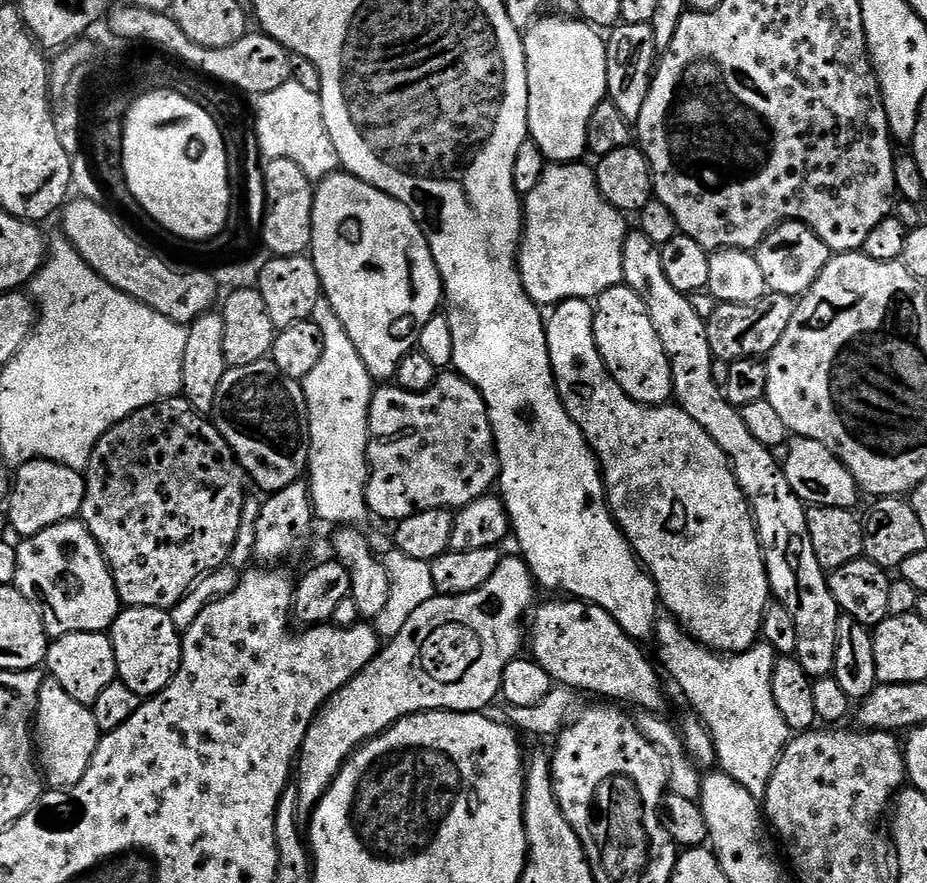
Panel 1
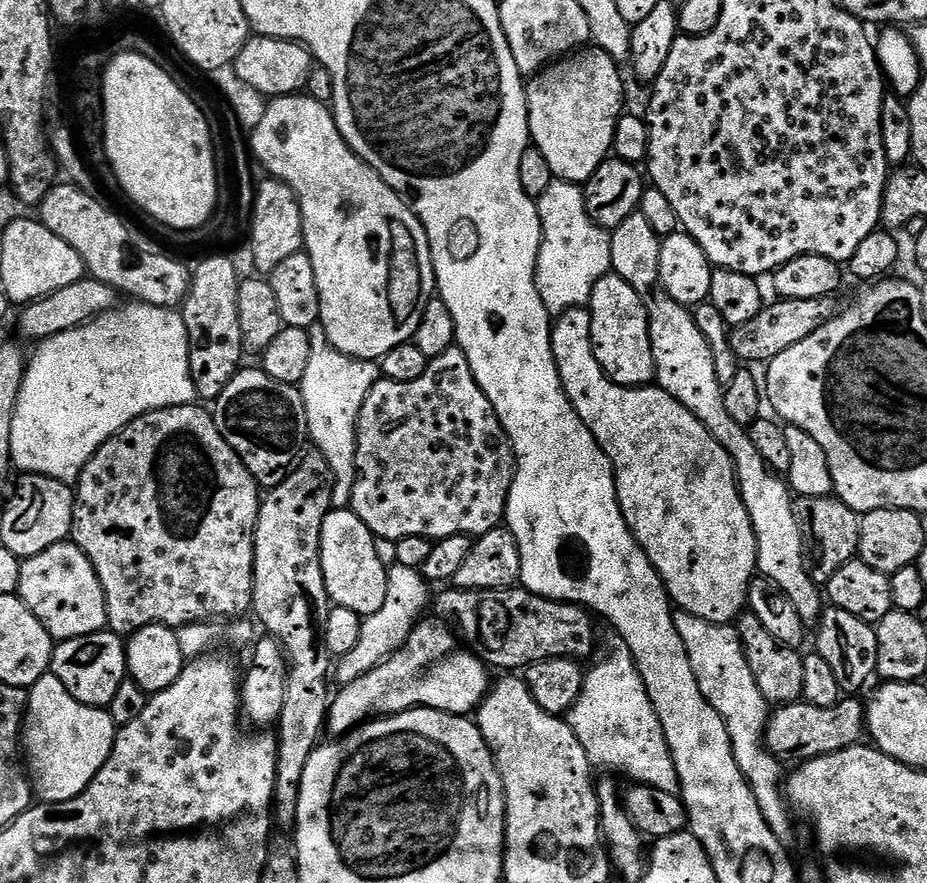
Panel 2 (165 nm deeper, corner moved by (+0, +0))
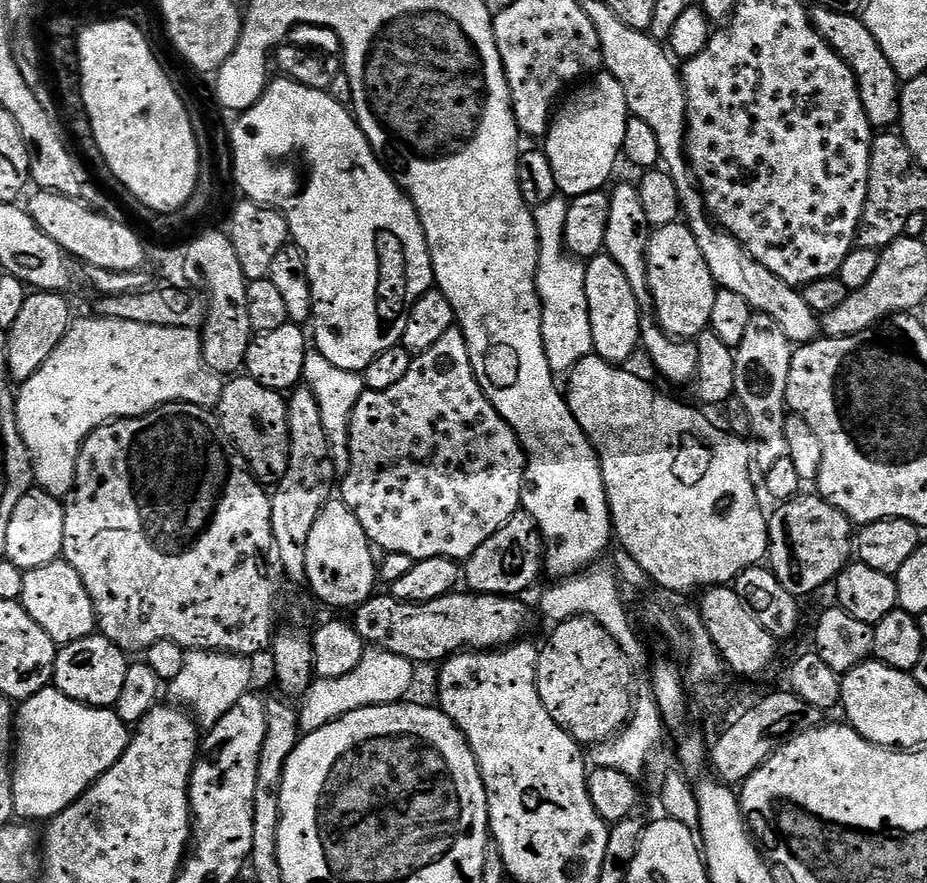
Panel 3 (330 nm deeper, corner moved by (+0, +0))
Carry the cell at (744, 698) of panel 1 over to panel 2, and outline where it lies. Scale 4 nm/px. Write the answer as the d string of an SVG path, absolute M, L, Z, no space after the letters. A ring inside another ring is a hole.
M676 610L672 617L674 630L678 630L682 646L686 646L690 670L694 670L694 678L698 678L698 690L702 690L706 702L710 702L726 722L730 746L734 746L734 762L738 762L738 770L742 770L746 782L752 787L758 810L762 810L770 830L774 830L778 839L791 841L793 813L782 791L782 764L764 747L764 728L768 725L770 705L766 698L762 698L758 682L754 682L754 670L750 670L750 662L746 662L739 632L732 624L711 624L689 612Z

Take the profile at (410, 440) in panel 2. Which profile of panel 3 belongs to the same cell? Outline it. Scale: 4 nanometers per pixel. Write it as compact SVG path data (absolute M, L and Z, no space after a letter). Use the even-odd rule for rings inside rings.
M458 326L446 330L446 334L442 334L442 338L434 342L434 346L430 346L430 350L419 353L413 359L410 370L406 370L406 378L402 378L402 382L390 386L390 390L381 392L365 390L361 394L358 406L354 406L352 411L348 437L350 438L352 468L349 472L343 473L338 492L344 504L356 515L358 522L362 522L362 530L366 530L369 540L377 549L384 548L385 553L406 554L414 562L426 558L450 558L463 562L470 558L470 554L474 554L474 550L478 550L478 546L482 546L482 542L486 542L486 538L490 538L490 534L498 534L498 530L502 530L502 526L510 522L513 514L521 511L520 499L526 479L528 457L520 444L520 439L516 436L516 431L500 417L498 410L486 398L474 374L474 366L470 362L464 335Z

